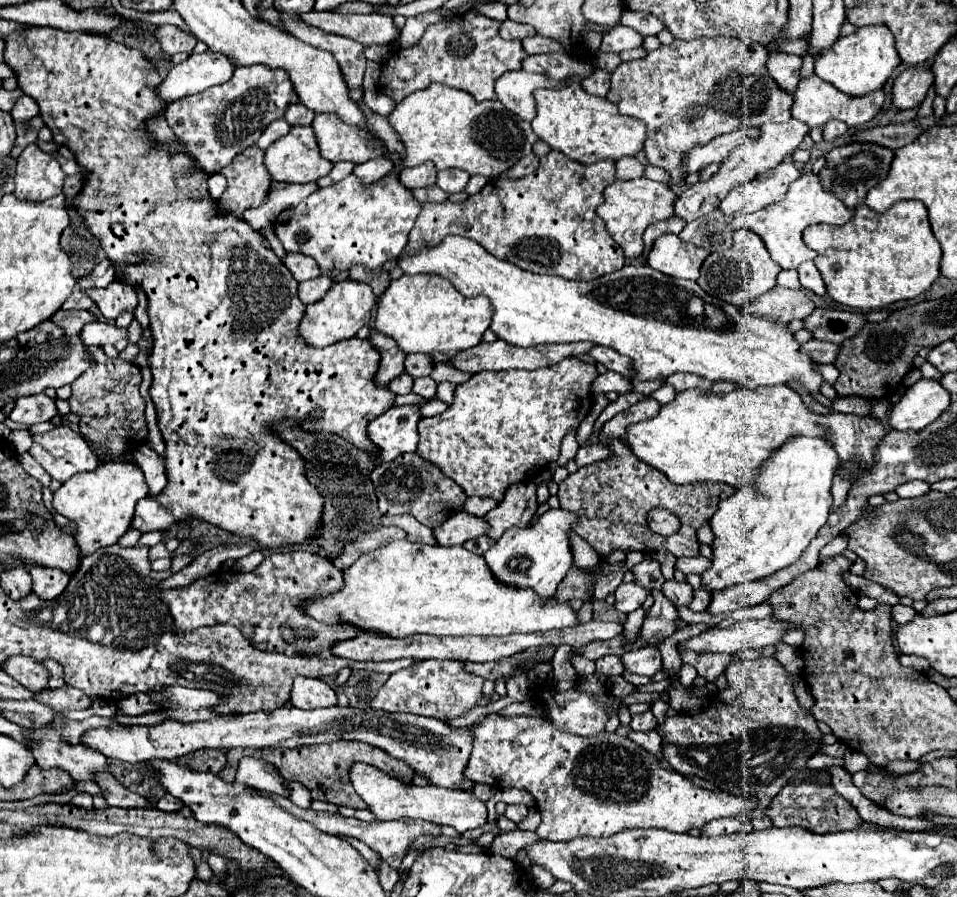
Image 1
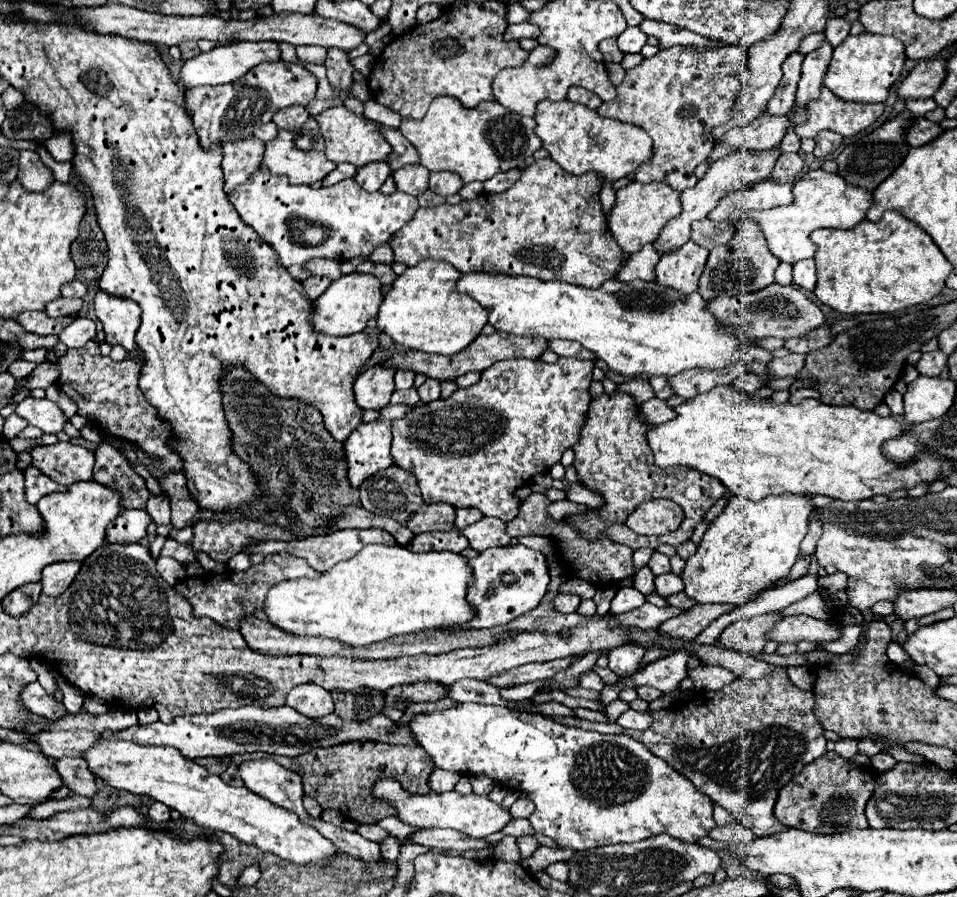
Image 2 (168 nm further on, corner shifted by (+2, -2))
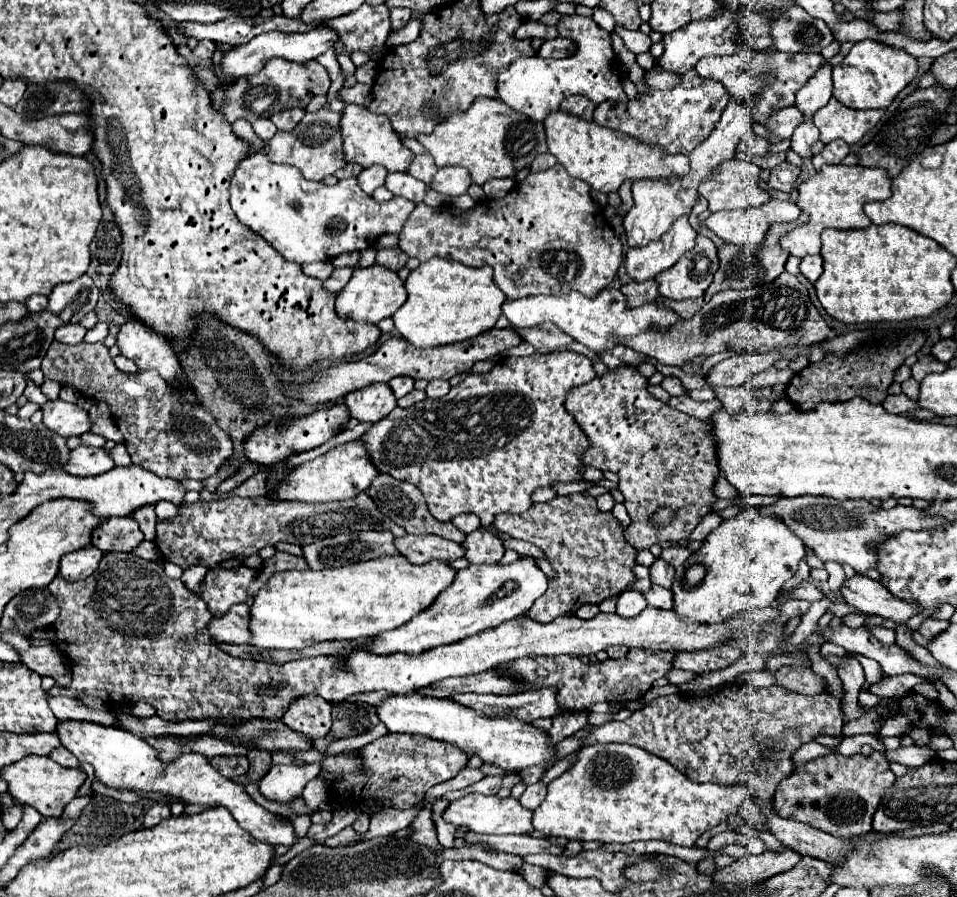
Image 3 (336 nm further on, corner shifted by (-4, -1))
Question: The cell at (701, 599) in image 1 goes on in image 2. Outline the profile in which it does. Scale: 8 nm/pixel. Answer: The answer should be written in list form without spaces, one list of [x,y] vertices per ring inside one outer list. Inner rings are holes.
[[[683,592],[673,594],[673,596],[667,596],[665,602],[667,602],[669,606],[679,606],[679,608],[683,608],[683,610],[689,610],[689,608],[695,606],[695,604],[691,604],[691,600],[687,600],[687,596],[683,596]]]

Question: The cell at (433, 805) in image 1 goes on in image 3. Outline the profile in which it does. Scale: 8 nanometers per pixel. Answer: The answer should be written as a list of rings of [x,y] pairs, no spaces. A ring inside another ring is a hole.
[[[469,793],[461,799],[455,799],[449,803],[449,807],[441,813],[443,821],[455,825],[455,827],[467,827],[469,831],[483,833],[483,835],[507,835],[507,833],[529,833],[533,831],[531,825],[531,811],[523,809],[521,803],[513,797],[499,799],[497,795],[481,795],[481,793]]]

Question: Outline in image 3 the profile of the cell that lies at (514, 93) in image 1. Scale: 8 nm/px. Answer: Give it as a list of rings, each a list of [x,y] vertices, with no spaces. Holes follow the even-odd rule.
[[[563,15],[557,31],[561,37],[573,39],[577,51],[565,59],[541,59],[541,57],[519,57],[515,59],[497,81],[499,99],[511,109],[527,115],[529,119],[543,121],[549,111],[559,109],[561,101],[569,95],[581,93],[589,97],[595,105],[601,101],[625,101],[627,95],[619,81],[619,69],[615,63],[615,53],[611,49],[609,31],[597,27],[593,17],[583,15]]]

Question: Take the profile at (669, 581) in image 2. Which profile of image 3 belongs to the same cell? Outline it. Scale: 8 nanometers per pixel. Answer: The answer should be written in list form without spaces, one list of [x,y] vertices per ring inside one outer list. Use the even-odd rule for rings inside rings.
[[[661,557],[651,565],[651,581],[655,583],[655,585],[661,585],[661,587],[665,587],[665,589],[671,589],[673,587],[673,575],[675,575],[675,569],[669,565],[669,563],[665,563]]]

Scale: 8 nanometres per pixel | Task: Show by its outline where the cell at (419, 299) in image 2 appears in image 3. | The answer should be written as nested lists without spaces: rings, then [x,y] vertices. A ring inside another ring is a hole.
[[[433,257],[409,273],[407,301],[393,315],[395,329],[415,347],[441,347],[473,339],[495,327],[505,293],[493,283],[491,267],[473,269],[459,261]]]

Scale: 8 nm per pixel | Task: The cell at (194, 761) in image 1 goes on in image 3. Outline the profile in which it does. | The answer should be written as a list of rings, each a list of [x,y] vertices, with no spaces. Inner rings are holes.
[[[231,755],[231,757],[213,757],[213,759],[209,759],[209,763],[223,775],[223,777],[227,777],[227,779],[237,779],[237,777],[241,777],[241,775],[245,775],[247,773],[247,769],[249,769],[249,761],[247,761],[247,757],[245,755]]]

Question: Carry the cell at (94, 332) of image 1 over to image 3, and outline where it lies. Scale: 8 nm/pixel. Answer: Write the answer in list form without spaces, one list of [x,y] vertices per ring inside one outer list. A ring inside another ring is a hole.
[[[71,323],[71,325],[59,327],[59,329],[55,331],[55,339],[61,341],[61,343],[67,343],[67,345],[79,345],[79,343],[83,341],[85,333],[87,333],[87,329],[85,329],[83,325]]]

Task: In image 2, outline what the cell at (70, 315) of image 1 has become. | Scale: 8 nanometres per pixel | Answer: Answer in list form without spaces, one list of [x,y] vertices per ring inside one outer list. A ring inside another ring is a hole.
[[[21,312],[15,320],[23,326],[25,332],[39,336],[59,334],[71,322],[71,318],[49,318],[45,312]]]

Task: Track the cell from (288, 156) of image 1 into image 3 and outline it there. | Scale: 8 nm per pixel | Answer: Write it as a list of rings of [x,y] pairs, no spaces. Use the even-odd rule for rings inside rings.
[[[323,107],[315,113],[307,113],[291,133],[285,133],[285,131],[275,133],[275,137],[267,143],[267,157],[273,163],[299,167],[305,179],[323,181],[327,175],[333,175],[337,169],[345,167],[339,119],[341,115],[333,113],[329,107]]]

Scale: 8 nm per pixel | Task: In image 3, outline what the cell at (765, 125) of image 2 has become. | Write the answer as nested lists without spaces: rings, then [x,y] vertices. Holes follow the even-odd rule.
[[[785,107],[775,111],[763,125],[771,131],[771,135],[775,135],[779,141],[783,139],[791,139],[795,127],[803,121],[803,115],[797,107]]]

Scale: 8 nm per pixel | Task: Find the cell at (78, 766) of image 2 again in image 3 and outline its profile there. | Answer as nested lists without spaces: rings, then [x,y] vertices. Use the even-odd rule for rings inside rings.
[[[57,747],[49,757],[51,757],[55,763],[59,763],[59,765],[63,765],[63,767],[69,767],[69,769],[79,769],[79,767],[81,767],[81,763],[77,761],[77,757],[75,757],[73,753],[65,751],[65,747]]]

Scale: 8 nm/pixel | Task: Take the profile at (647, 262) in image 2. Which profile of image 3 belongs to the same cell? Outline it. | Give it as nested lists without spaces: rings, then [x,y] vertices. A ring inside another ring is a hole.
[[[647,279],[645,283],[627,283],[625,287],[621,287],[621,291],[625,293],[629,307],[637,307],[641,303],[655,301],[659,295],[655,279]]]

